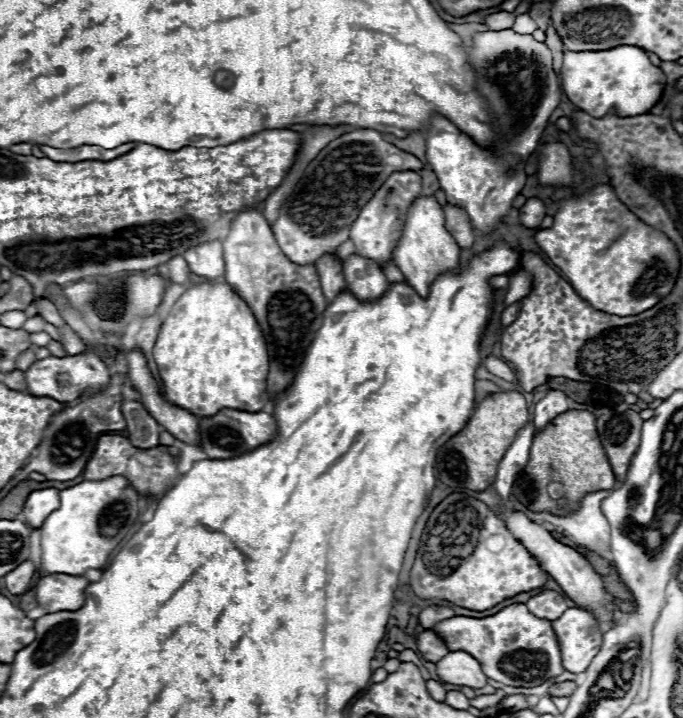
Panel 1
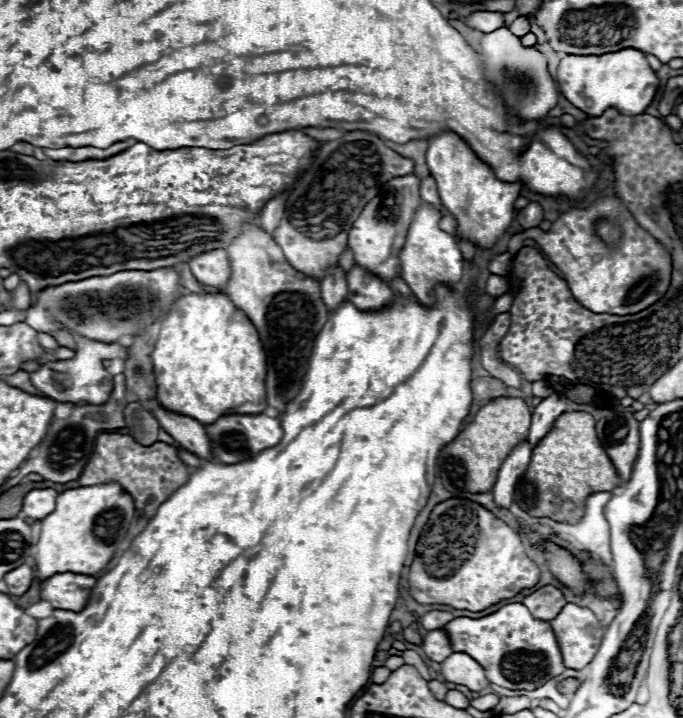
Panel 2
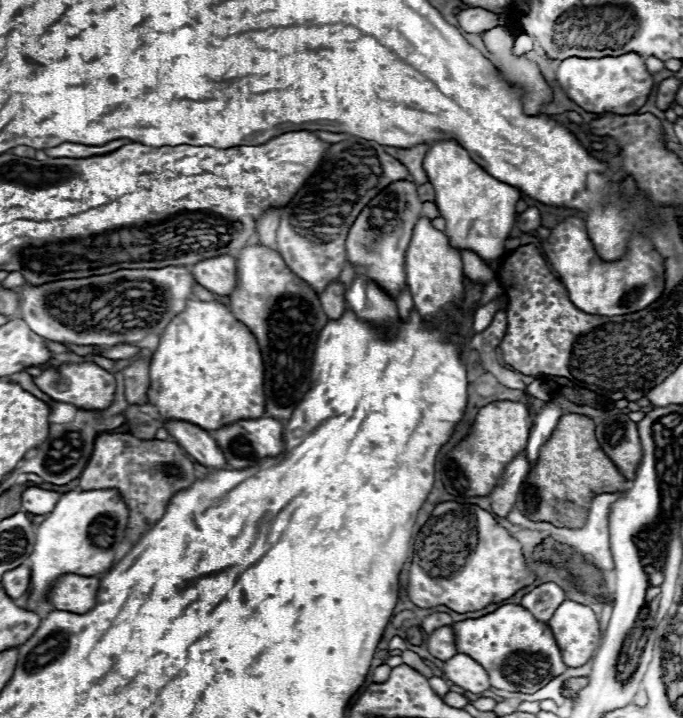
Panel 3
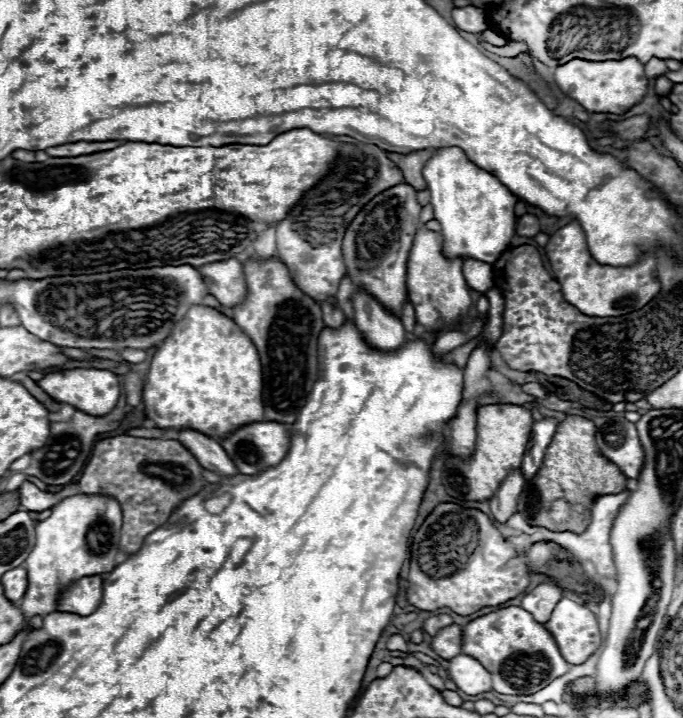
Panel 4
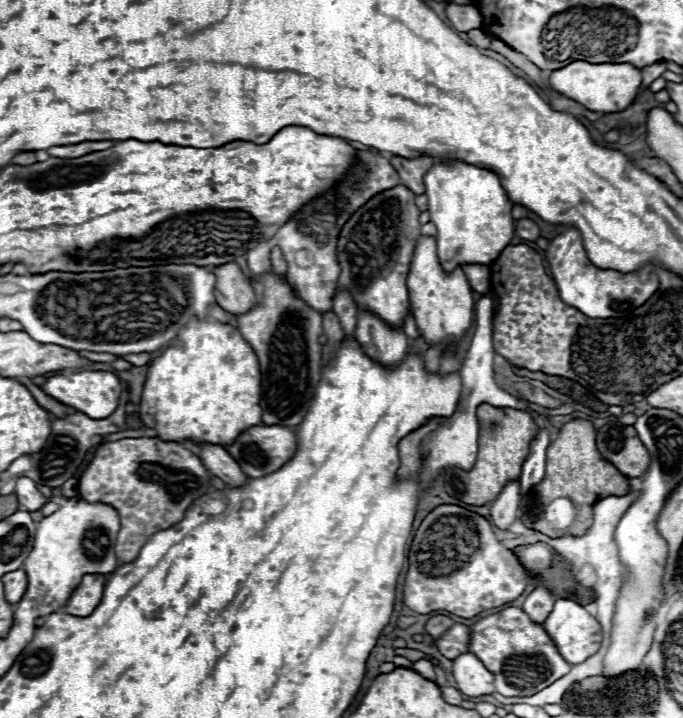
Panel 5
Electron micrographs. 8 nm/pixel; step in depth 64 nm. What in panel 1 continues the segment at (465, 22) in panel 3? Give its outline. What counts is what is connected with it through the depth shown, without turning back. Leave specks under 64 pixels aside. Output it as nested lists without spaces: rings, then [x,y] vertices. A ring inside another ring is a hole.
[[[494,12],[494,14],[484,16],[482,24],[490,30],[504,30],[504,28],[512,28],[514,16],[510,12]]]

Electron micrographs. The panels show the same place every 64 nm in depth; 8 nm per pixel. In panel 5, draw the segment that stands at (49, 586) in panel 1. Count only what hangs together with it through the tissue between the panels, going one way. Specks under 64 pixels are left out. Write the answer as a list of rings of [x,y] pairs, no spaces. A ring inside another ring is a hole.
[[[86,574],[82,582],[76,586],[72,592],[68,604],[62,608],[62,612],[72,614],[72,616],[88,616],[94,612],[94,608],[102,600],[102,590],[104,582],[108,578],[104,574]]]

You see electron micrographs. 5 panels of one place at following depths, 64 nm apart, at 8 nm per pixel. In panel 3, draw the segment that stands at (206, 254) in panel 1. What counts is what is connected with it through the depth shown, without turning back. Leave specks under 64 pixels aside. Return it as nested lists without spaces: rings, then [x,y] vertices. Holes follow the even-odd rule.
[[[232,256],[202,260],[192,266],[192,274],[200,286],[220,298],[230,298],[232,290],[236,290],[236,260]]]

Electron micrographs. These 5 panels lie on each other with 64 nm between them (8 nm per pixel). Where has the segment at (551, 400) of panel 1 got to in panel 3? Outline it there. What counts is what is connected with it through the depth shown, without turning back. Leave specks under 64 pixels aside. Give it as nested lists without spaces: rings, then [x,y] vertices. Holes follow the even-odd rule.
[[[546,402],[546,408],[534,416],[532,428],[530,428],[530,438],[528,438],[528,444],[526,444],[526,458],[530,462],[530,468],[536,466],[538,452],[548,442],[548,438],[552,436],[560,416],[562,416],[560,406],[552,404],[552,402]]]

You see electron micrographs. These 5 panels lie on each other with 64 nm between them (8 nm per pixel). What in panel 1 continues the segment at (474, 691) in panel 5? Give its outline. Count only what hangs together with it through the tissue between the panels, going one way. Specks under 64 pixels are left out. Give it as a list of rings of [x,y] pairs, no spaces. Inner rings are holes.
[[[462,650],[448,652],[440,662],[436,662],[436,674],[440,676],[442,682],[468,686],[474,690],[488,684],[488,678],[482,672],[478,660]]]

